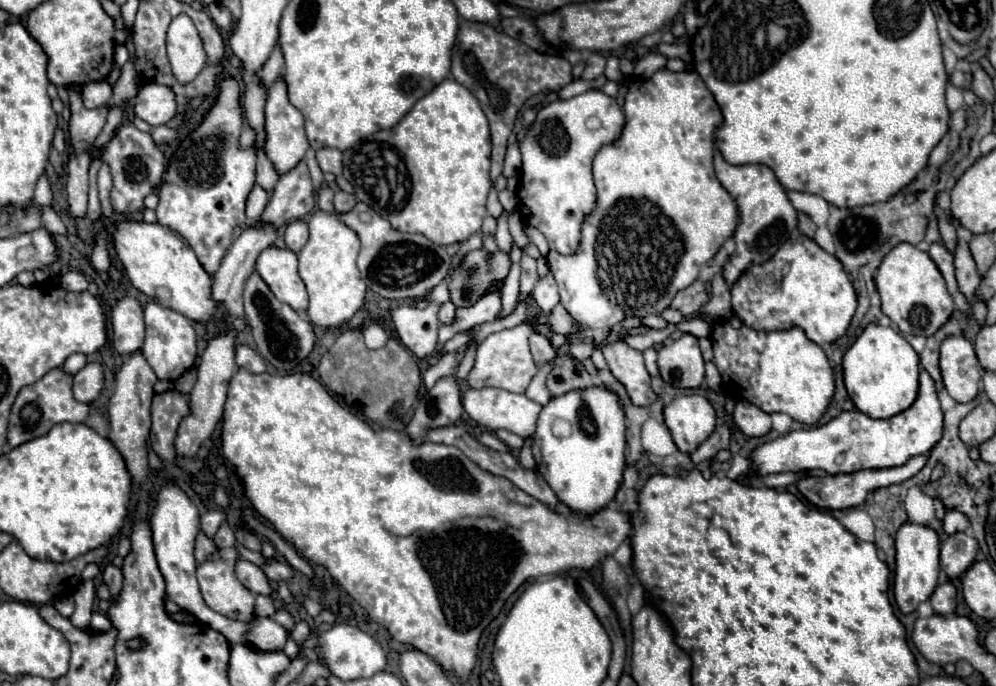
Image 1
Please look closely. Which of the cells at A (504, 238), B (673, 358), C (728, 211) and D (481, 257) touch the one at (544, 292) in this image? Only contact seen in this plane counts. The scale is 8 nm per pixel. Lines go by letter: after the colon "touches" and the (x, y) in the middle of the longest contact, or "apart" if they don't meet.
A: apart
B: apart
C: touches (556, 285)
D: apart

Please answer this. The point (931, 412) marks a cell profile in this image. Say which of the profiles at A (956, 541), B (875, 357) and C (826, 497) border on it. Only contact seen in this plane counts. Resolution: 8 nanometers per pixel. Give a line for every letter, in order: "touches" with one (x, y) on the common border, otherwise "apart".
A: apart
B: touches (899, 411)
C: touches (879, 469)

